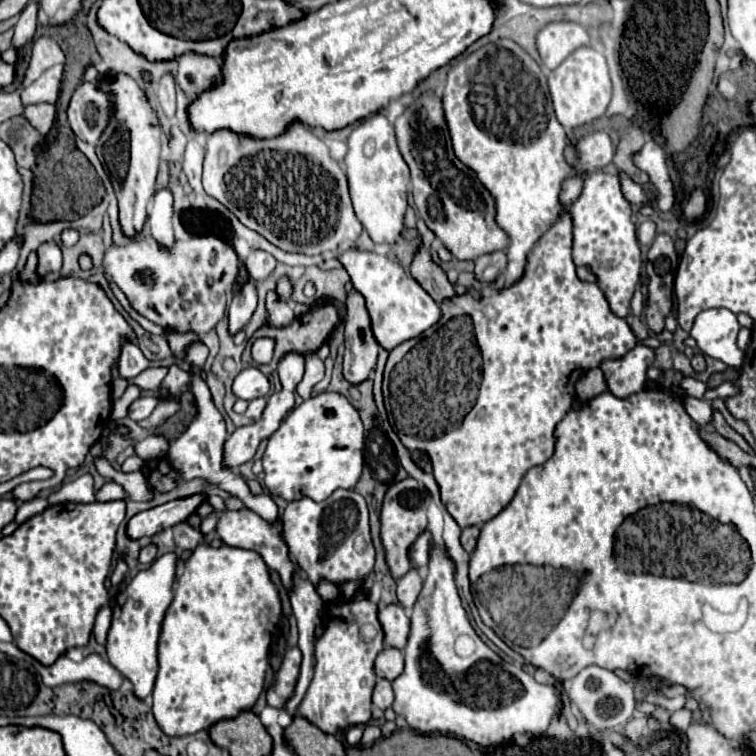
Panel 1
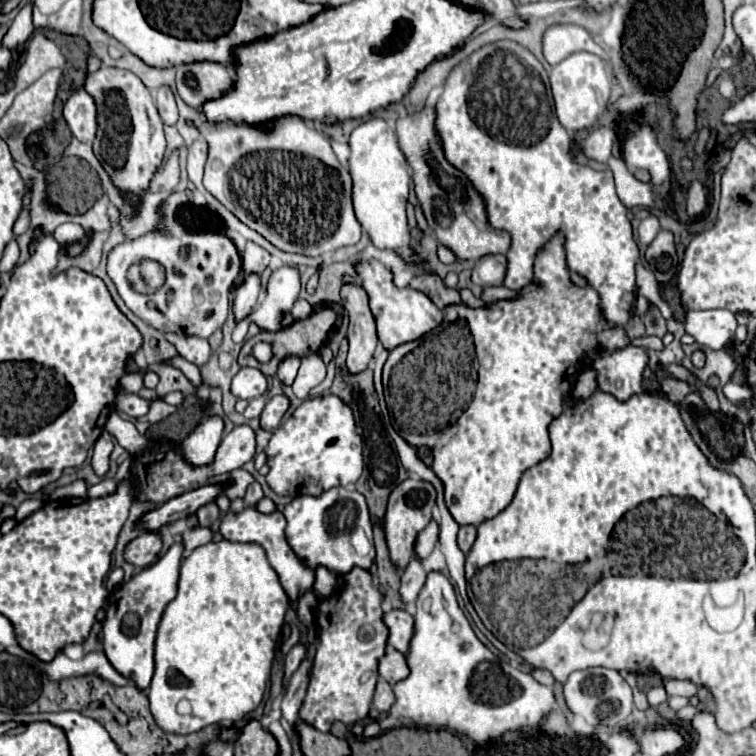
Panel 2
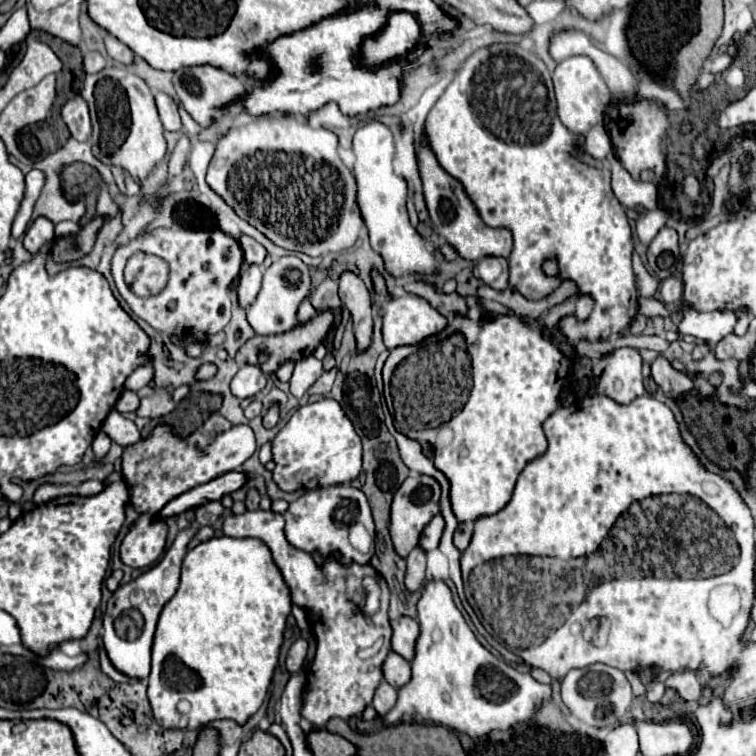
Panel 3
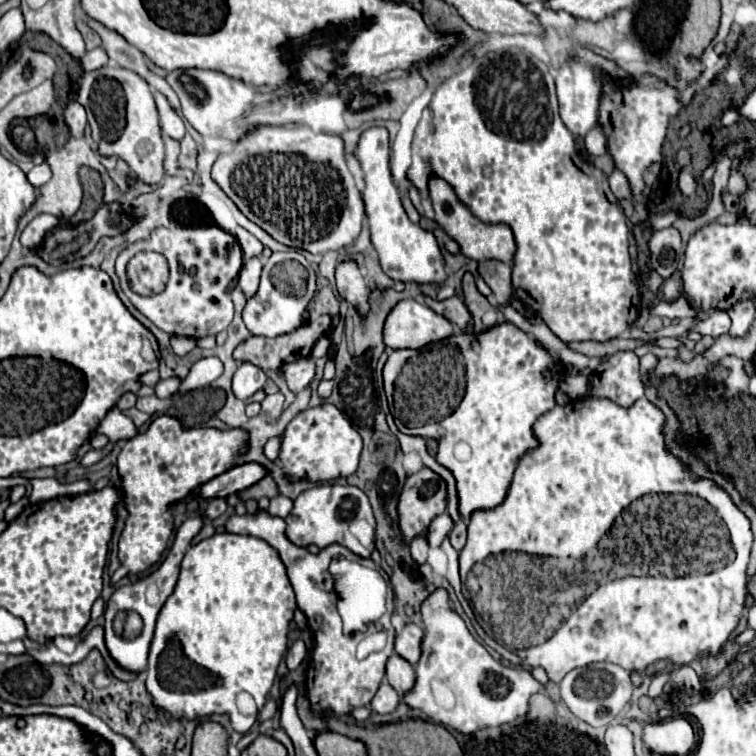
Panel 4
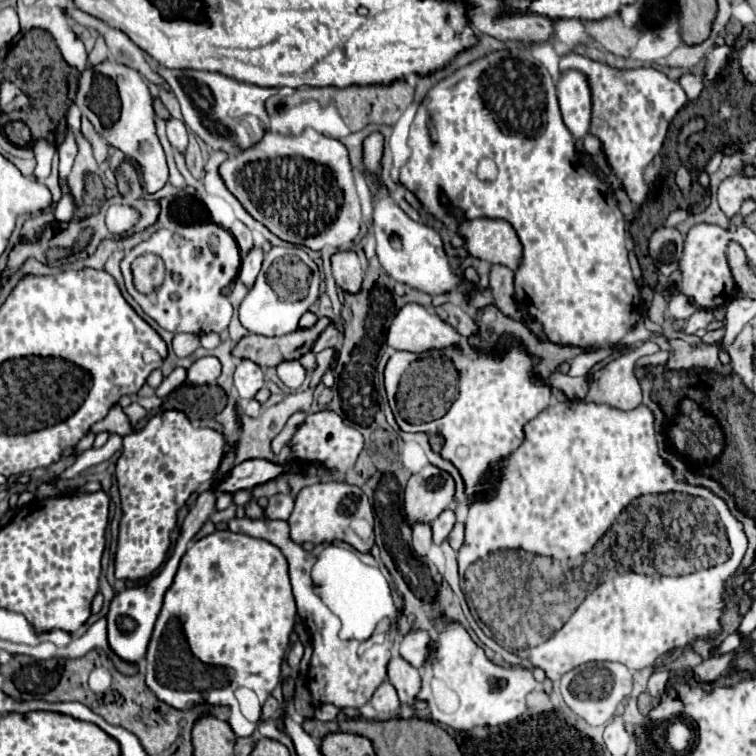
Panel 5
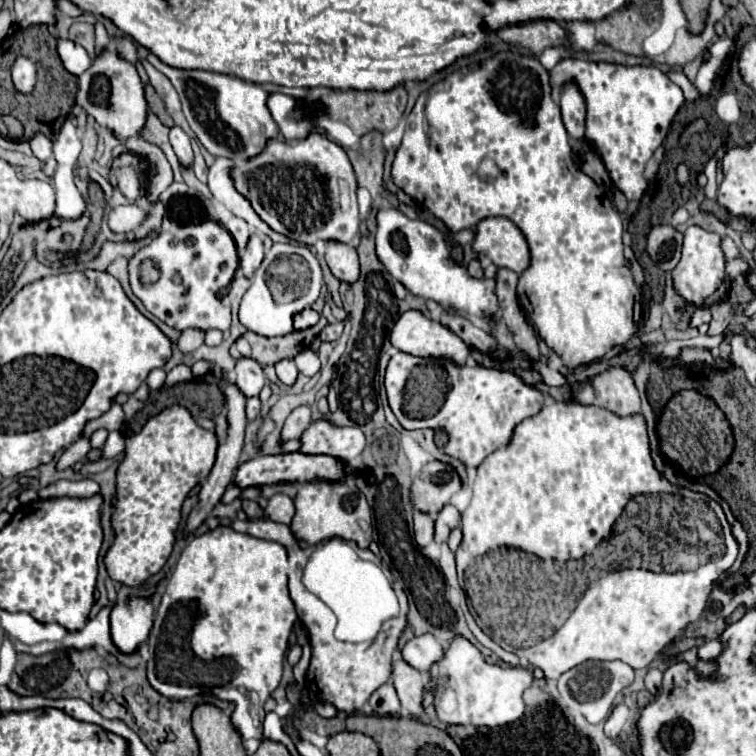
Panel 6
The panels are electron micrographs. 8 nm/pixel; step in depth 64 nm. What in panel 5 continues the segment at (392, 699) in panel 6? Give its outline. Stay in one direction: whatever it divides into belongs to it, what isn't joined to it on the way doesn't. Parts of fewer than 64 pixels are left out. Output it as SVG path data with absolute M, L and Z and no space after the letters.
M384 680L380 684L380 688L374 692L370 704L374 706L374 710L378 714L394 714L400 708L400 700L396 696L396 690L388 680Z

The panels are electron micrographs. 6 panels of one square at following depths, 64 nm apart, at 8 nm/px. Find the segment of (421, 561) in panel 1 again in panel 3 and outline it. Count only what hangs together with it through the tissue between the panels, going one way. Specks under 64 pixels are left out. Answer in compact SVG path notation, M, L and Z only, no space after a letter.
M434 516L434 518L430 520L430 524L424 528L418 546L424 548L424 552L434 550L434 548L438 546L438 542L440 542L442 530L444 530L444 518L442 518L442 516Z

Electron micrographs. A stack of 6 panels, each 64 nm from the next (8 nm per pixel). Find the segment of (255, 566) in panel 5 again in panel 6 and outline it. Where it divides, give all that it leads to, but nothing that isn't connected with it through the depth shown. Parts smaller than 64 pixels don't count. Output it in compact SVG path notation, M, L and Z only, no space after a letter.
M218 526L216 530L194 538L182 550L176 566L172 568L166 592L154 618L154 628L148 640L148 682L152 688L170 700L186 700L194 694L200 694L200 688L208 688L214 698L228 700L236 706L232 714L232 726L240 732L242 740L260 738L262 726L252 722L248 714L248 702L238 688L244 686L258 692L260 704L264 704L280 684L288 636L298 618L288 592L286 570L286 550L276 542L258 540L228 526Z

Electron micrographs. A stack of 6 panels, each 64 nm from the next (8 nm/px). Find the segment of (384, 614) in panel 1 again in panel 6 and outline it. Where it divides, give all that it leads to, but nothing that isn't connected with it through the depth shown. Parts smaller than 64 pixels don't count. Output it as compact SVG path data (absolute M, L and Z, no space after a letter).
M424 634L424 636L414 636L404 644L402 656L412 668L428 672L428 668L444 656L444 650L432 634Z

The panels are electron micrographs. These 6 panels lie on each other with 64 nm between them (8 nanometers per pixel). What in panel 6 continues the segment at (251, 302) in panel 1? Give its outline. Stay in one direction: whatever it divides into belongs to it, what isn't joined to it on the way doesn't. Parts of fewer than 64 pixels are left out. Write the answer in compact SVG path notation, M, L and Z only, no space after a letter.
M252 236L248 246L246 246L246 252L240 260L240 270L246 278L252 278L256 268L262 264L262 258L264 258L264 246L262 246L262 240L258 236Z

